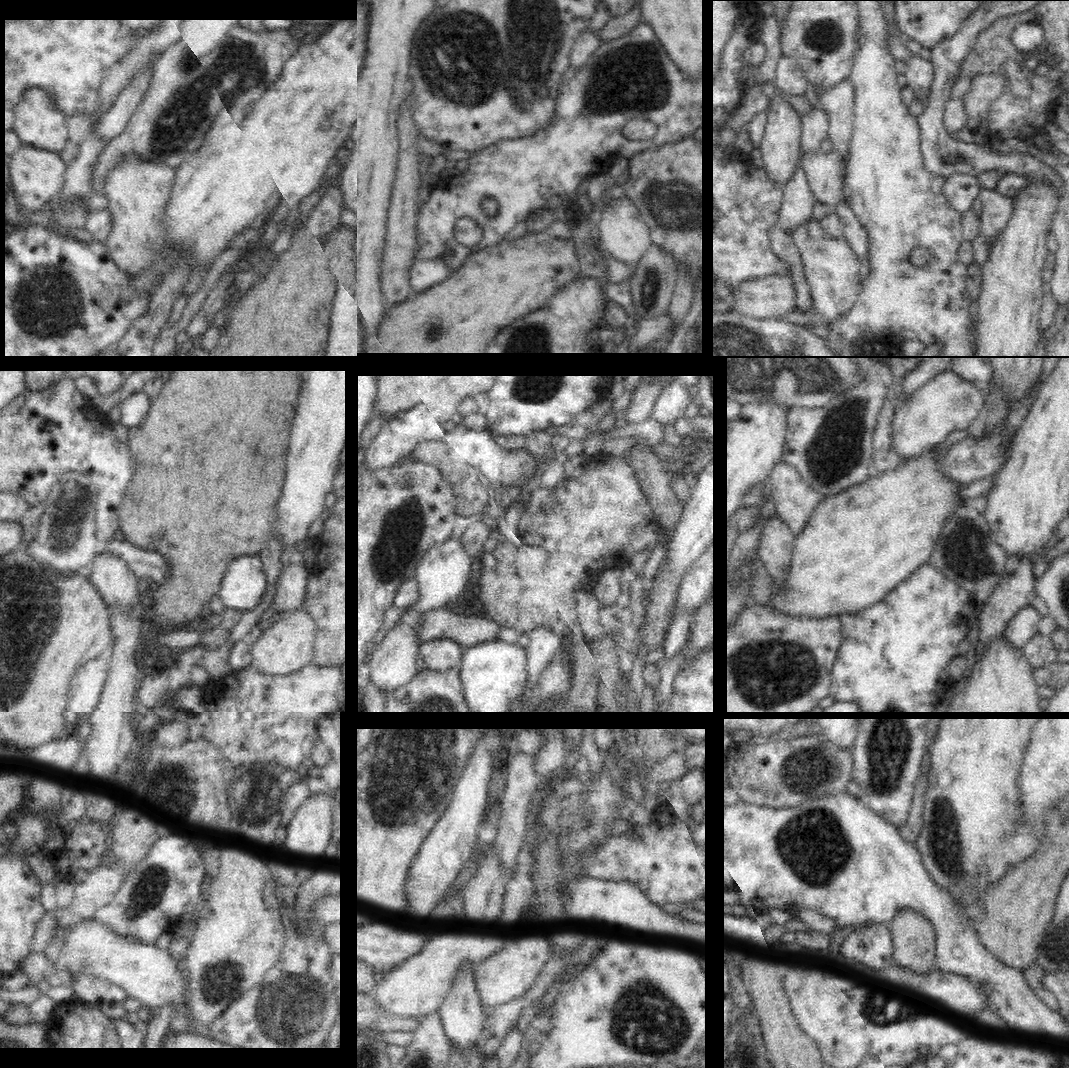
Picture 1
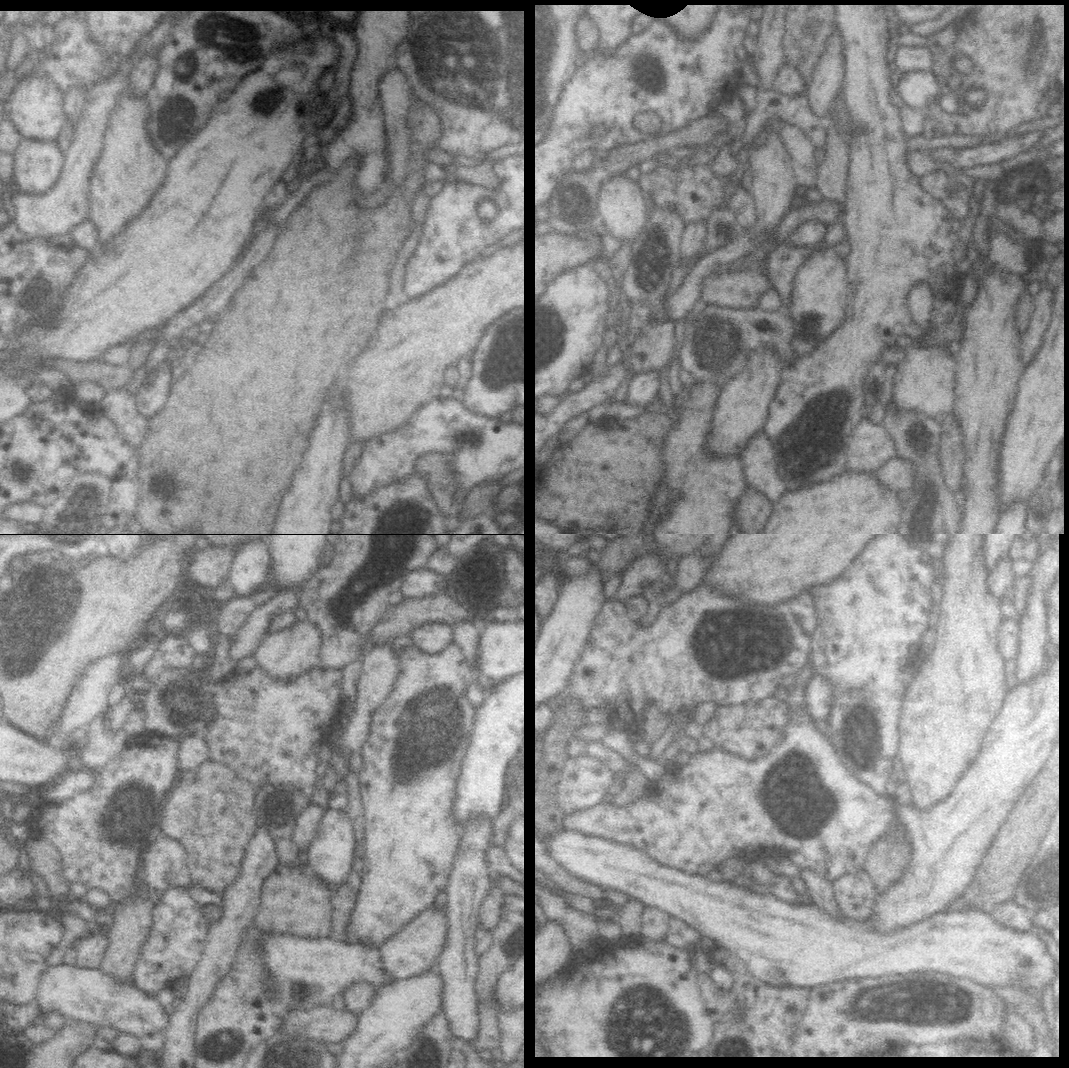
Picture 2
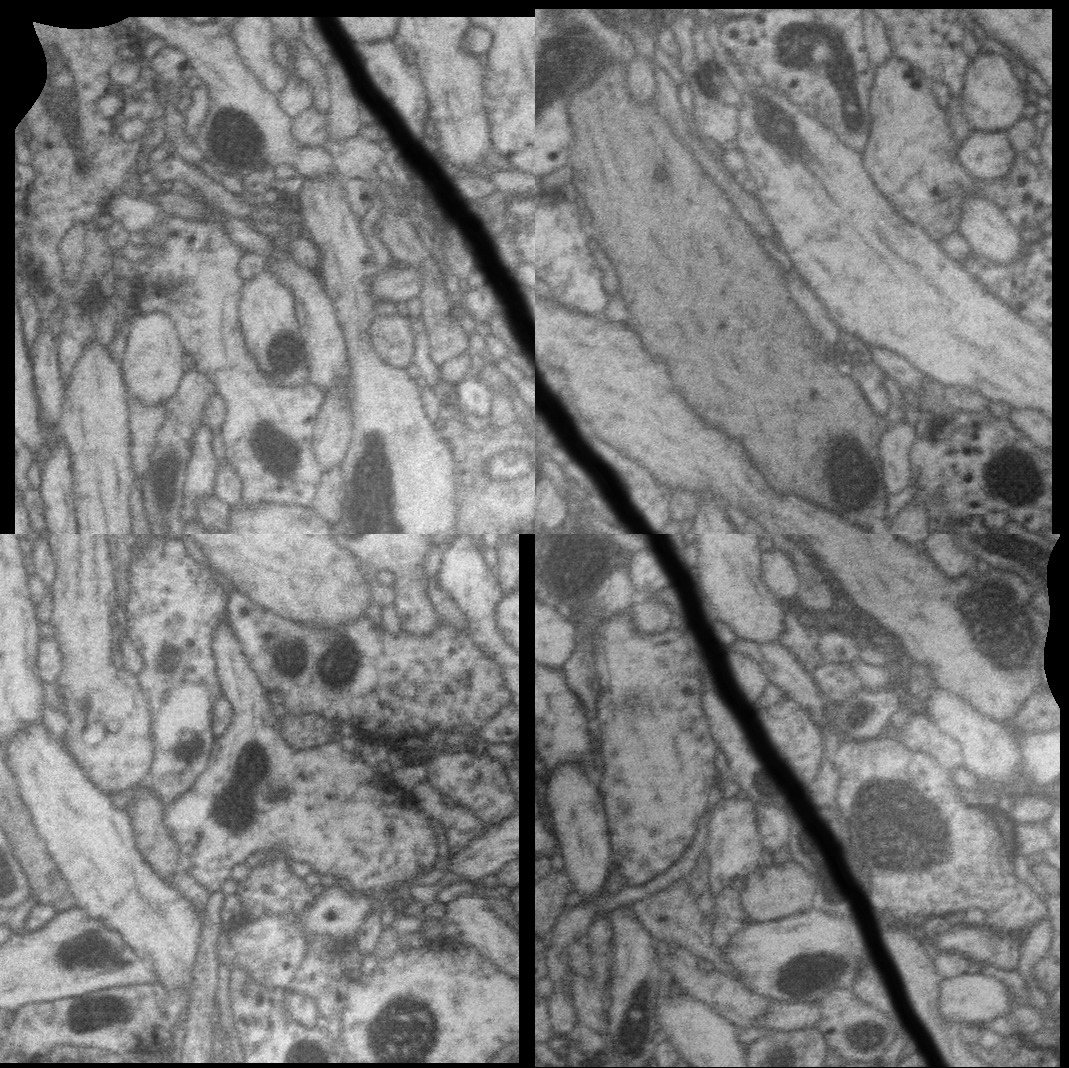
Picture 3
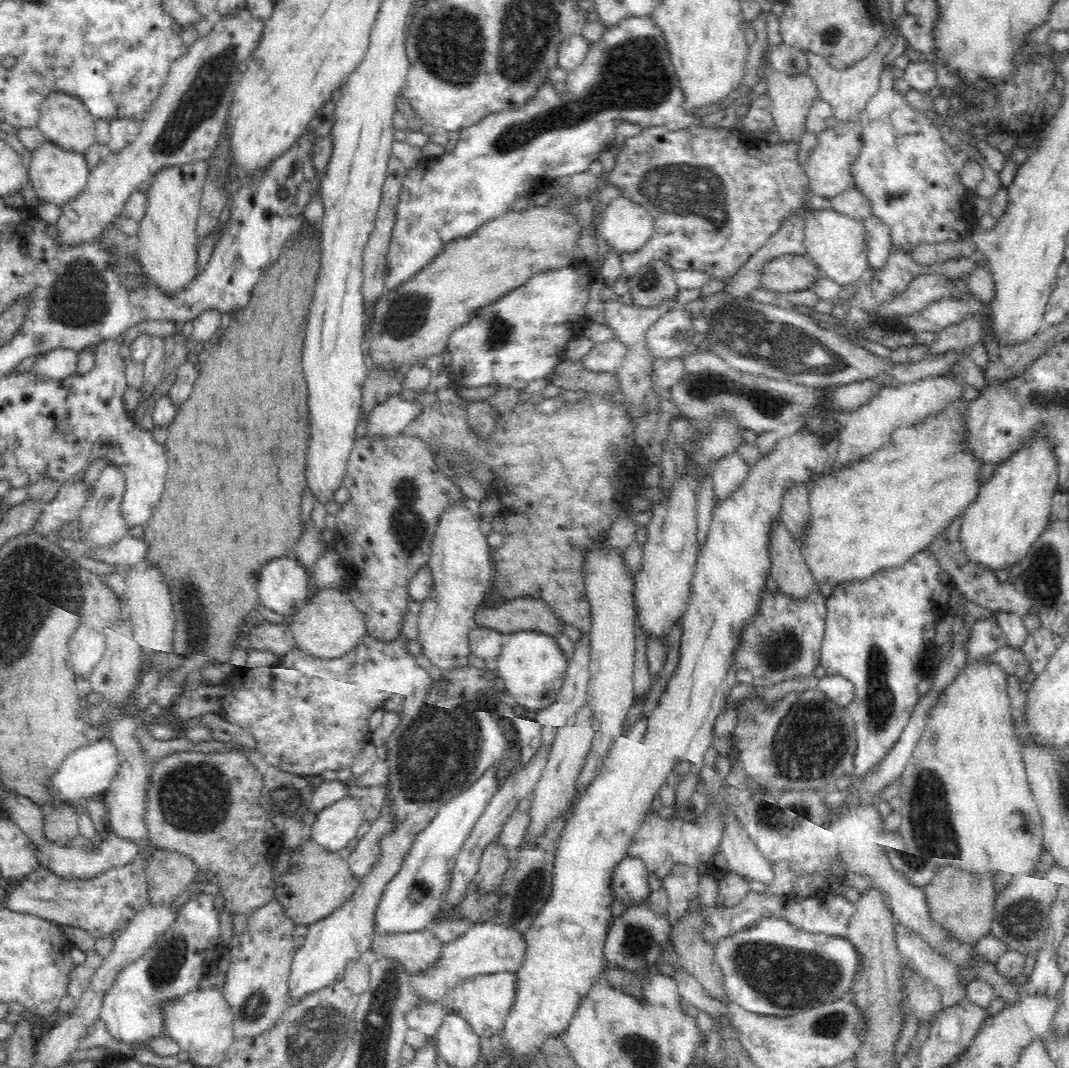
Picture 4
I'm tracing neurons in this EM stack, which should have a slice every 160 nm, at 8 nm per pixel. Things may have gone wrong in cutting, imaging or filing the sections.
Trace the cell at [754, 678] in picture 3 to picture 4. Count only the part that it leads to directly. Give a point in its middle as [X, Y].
[324, 629]

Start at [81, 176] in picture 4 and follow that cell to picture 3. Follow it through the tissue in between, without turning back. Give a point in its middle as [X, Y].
[988, 156]

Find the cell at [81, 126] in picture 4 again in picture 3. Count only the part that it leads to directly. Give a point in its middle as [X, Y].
[993, 100]

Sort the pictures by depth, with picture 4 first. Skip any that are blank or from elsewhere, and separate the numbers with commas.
4, 1, 2, 3

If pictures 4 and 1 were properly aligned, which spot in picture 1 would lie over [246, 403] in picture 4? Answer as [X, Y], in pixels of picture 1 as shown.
[228, 404]

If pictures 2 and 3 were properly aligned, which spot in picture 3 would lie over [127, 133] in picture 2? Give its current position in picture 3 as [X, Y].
[905, 135]

